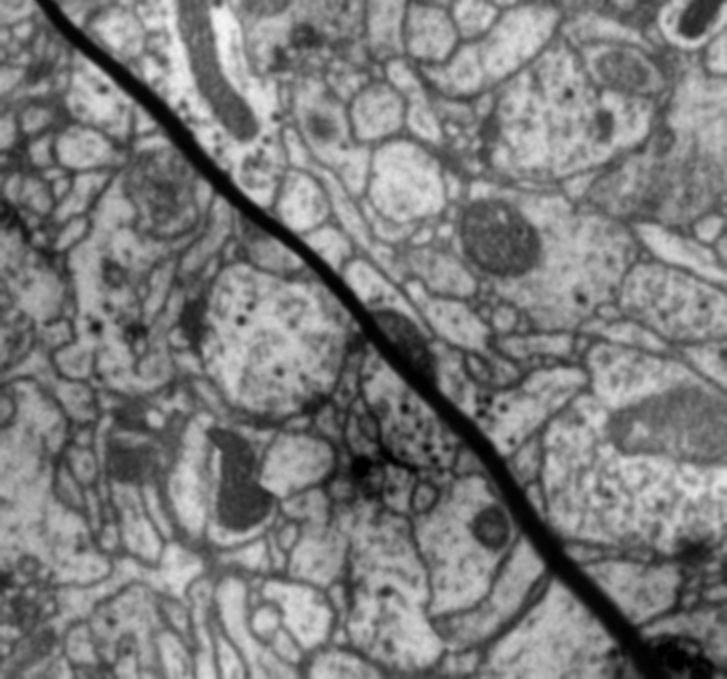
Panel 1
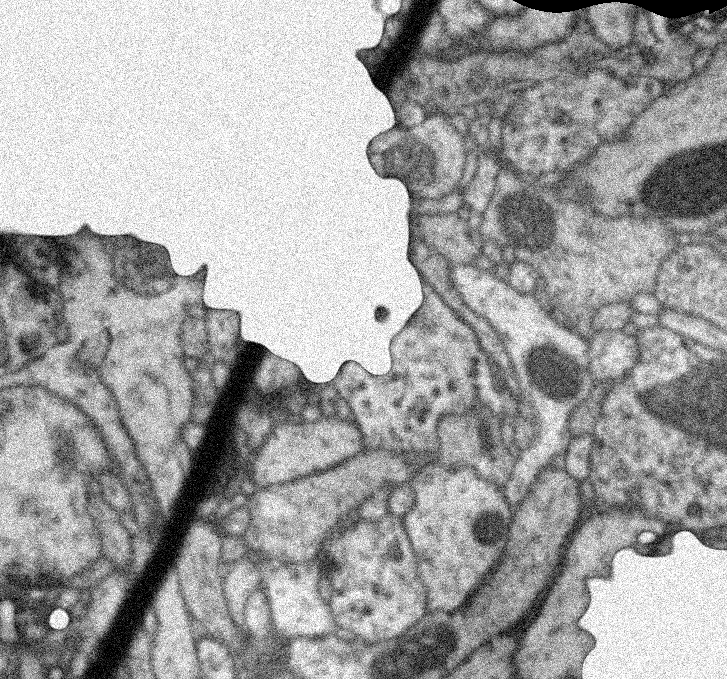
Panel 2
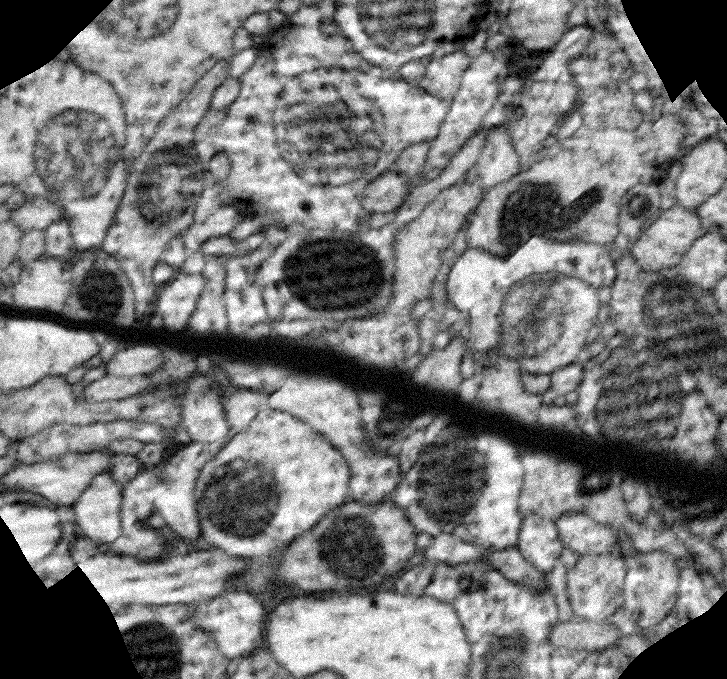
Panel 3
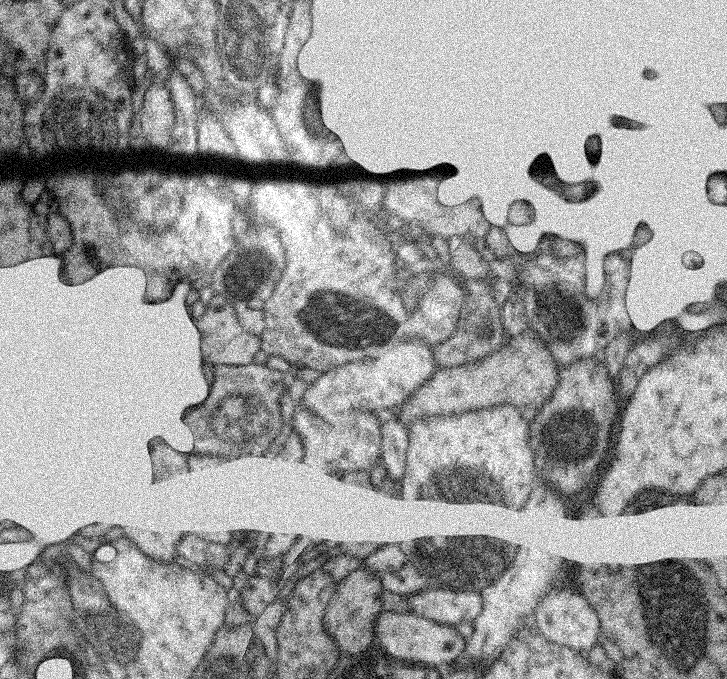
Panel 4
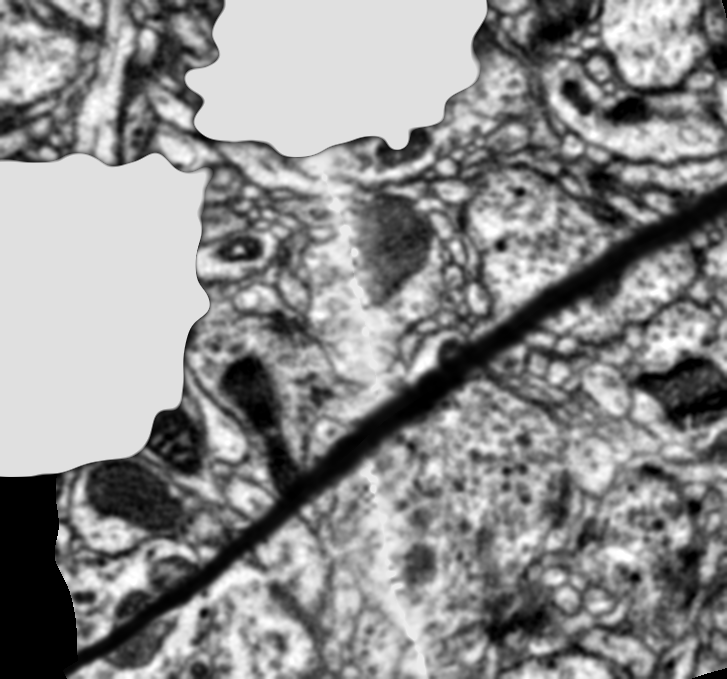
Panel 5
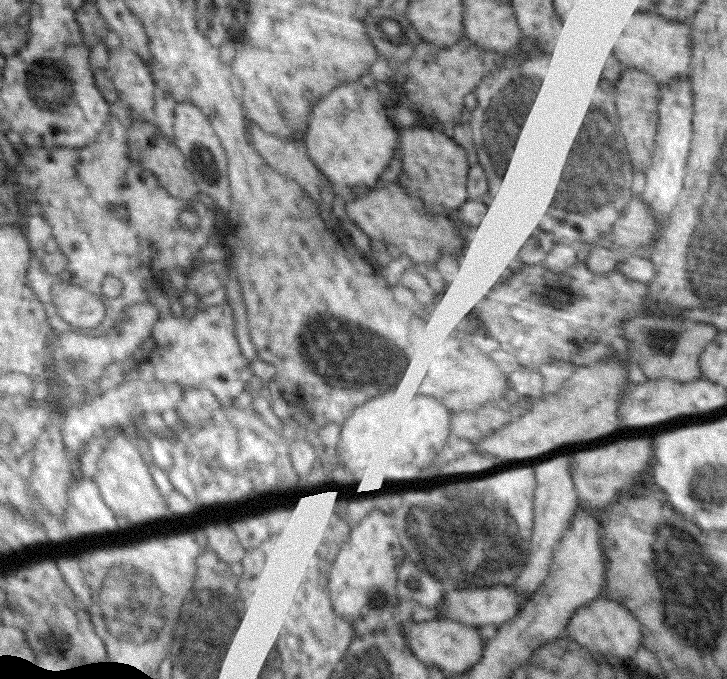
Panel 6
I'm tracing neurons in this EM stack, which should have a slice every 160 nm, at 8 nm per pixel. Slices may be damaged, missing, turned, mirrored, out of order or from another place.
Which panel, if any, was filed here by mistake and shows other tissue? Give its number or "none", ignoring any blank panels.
5

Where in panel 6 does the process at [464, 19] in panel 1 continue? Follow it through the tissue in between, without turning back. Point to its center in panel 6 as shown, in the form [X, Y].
[536, 13]

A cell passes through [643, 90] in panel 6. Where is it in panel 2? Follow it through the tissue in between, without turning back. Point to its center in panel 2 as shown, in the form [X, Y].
[613, 8]

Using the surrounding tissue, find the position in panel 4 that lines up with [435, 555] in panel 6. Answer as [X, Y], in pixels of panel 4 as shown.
[438, 558]

